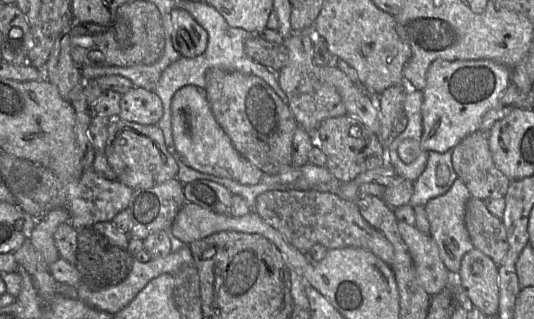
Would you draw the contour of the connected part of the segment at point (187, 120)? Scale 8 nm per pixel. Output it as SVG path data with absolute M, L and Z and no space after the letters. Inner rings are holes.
M187 85L177 90L171 102L171 123L177 153L189 167L202 173L229 178L244 185L261 182L264 172L234 148L213 115L205 89Z

